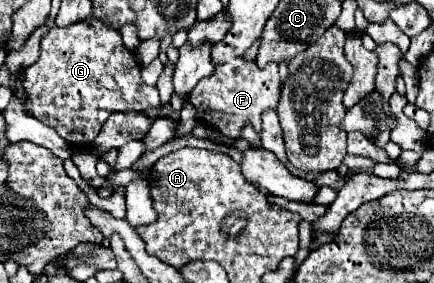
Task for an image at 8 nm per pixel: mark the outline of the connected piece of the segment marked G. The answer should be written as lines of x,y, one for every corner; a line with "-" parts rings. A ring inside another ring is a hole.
94,17
70,27
50,29
42,37
40,47
40,59
22,71
28,109
76,147
90,145
110,113
146,111
160,105
158,89
142,83
136,55
124,47
122,35

